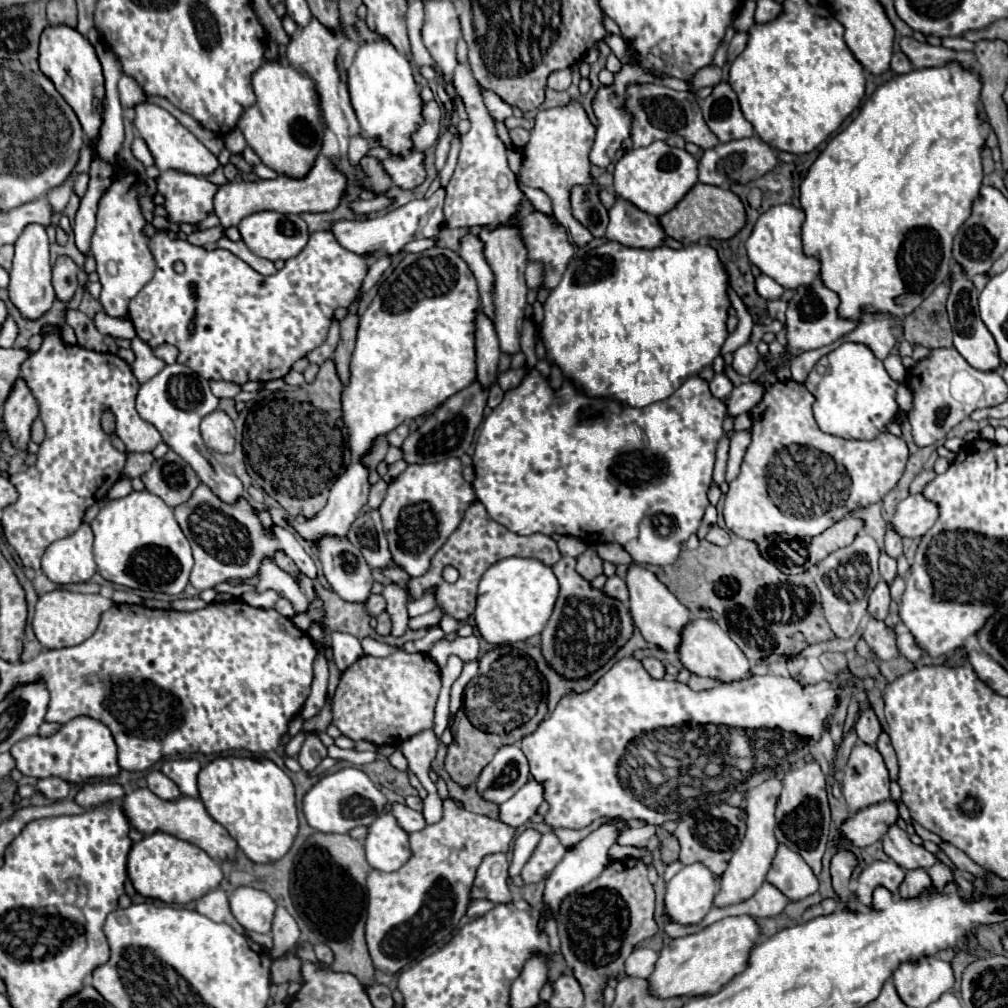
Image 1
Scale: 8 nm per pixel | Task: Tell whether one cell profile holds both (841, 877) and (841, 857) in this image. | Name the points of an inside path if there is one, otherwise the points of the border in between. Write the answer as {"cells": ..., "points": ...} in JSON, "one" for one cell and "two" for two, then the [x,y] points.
{"cells":"one","points":[[842,867]]}

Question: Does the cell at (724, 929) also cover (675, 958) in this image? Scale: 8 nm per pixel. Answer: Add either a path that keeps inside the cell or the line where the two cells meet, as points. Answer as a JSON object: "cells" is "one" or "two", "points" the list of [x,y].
{"cells":"one","points":[[697,938]]}

